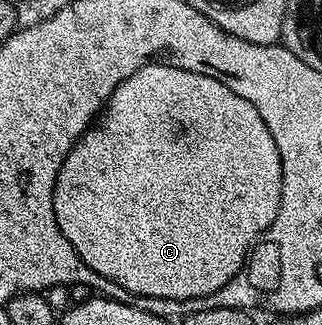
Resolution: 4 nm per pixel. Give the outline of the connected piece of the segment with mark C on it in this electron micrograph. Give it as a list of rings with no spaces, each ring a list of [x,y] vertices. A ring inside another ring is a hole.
[[[149,64],[136,70],[136,74],[124,78],[120,86],[116,86],[116,90],[106,101],[100,115],[78,137],[68,158],[64,158],[60,166],[60,174],[56,174],[52,206],[64,238],[68,238],[72,250],[76,250],[78,257],[89,268],[96,270],[96,274],[108,278],[108,282],[116,282],[116,286],[137,296],[191,300],[216,294],[220,286],[228,286],[228,282],[236,278],[236,274],[246,264],[262,233],[270,229],[272,222],[276,222],[281,197],[280,150],[276,150],[276,142],[272,134],[268,134],[268,126],[264,126],[264,118],[260,118],[260,110],[256,110],[256,106],[252,106],[248,98],[240,98],[240,94],[228,90],[224,82],[216,82],[216,78],[208,78],[208,74],[196,74],[192,70],[180,70],[176,66],[167,64]]]

